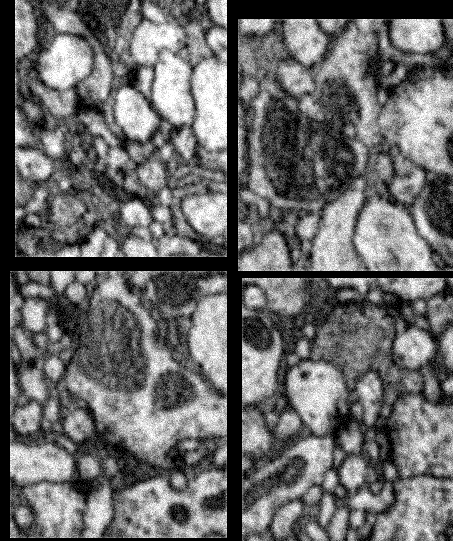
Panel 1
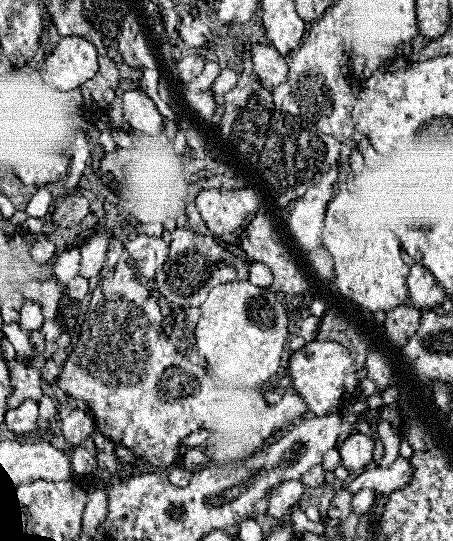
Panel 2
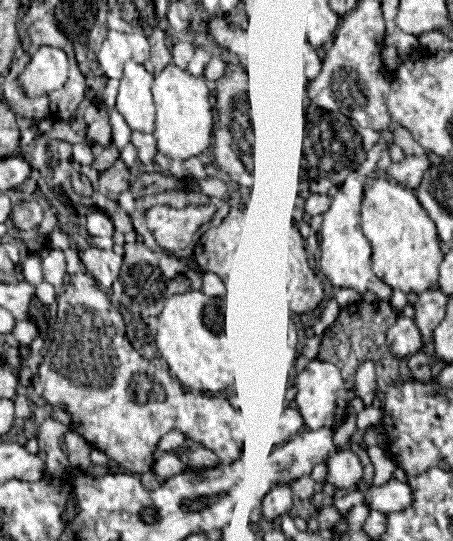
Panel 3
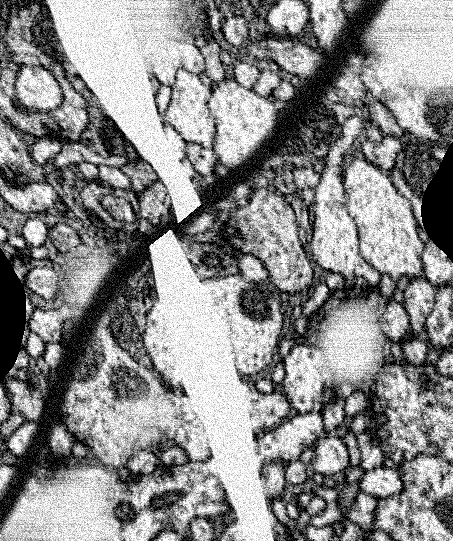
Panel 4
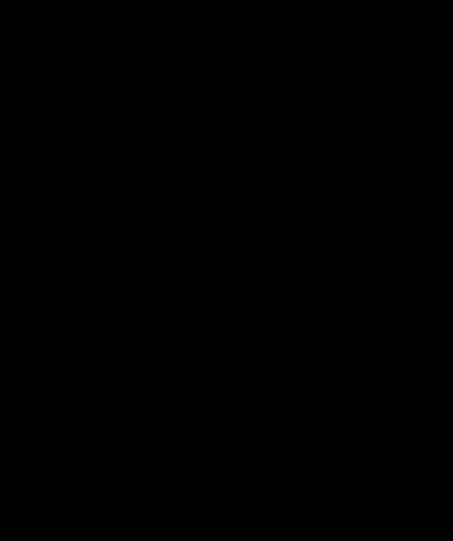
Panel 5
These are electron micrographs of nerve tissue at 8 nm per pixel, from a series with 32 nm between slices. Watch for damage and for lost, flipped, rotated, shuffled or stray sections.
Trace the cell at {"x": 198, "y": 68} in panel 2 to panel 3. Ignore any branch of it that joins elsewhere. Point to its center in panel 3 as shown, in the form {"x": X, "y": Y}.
{"x": 182, "y": 53}

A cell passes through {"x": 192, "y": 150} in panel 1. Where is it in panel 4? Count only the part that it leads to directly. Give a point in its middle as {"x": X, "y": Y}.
{"x": 204, "y": 159}

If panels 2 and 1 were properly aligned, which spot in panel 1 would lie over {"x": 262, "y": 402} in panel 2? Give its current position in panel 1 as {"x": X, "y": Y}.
{"x": 263, "y": 419}

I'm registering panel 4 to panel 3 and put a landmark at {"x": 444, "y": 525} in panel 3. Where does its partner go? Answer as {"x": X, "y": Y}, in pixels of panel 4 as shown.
{"x": 432, "y": 510}

